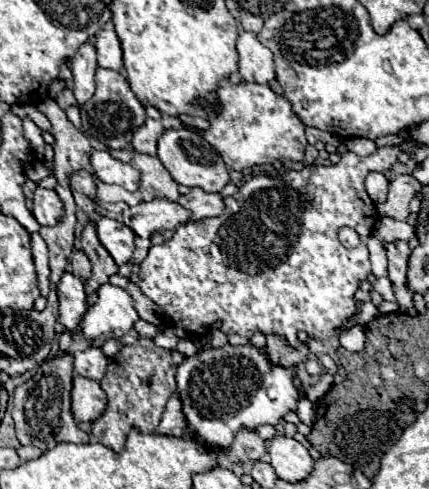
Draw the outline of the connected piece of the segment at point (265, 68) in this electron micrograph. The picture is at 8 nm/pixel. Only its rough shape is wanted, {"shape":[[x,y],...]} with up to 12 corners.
{"shape":[[253,32],[237,38],[239,74],[247,82],[275,78],[273,54]]}

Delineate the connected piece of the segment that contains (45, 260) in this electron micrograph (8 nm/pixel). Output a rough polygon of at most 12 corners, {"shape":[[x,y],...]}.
{"shape":[[31,234],[41,296],[49,296],[49,252],[39,234]]}

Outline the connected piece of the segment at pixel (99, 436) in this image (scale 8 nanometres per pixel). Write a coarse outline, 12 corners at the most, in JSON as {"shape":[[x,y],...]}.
{"shape":[[139,338],[109,358],[93,438],[121,452],[175,394],[171,352]]}

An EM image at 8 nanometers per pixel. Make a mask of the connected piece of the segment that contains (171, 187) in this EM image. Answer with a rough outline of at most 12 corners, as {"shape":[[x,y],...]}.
{"shape":[[111,150],[141,172],[143,200],[179,198],[177,182],[157,156]]}

